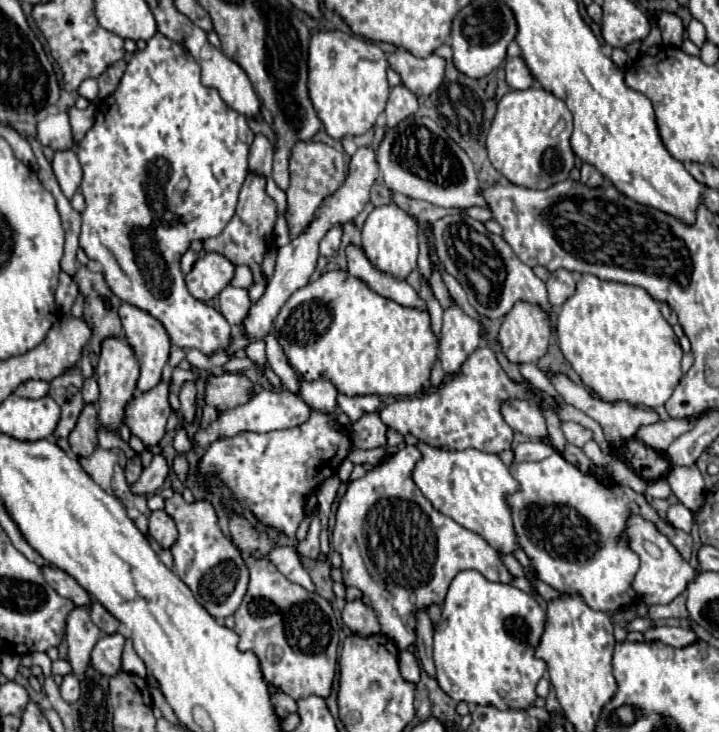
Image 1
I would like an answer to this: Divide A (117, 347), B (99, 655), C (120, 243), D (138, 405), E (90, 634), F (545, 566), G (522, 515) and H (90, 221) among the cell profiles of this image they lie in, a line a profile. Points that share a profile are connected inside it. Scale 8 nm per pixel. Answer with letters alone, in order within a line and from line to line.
A
B
C H
D
E
F G

